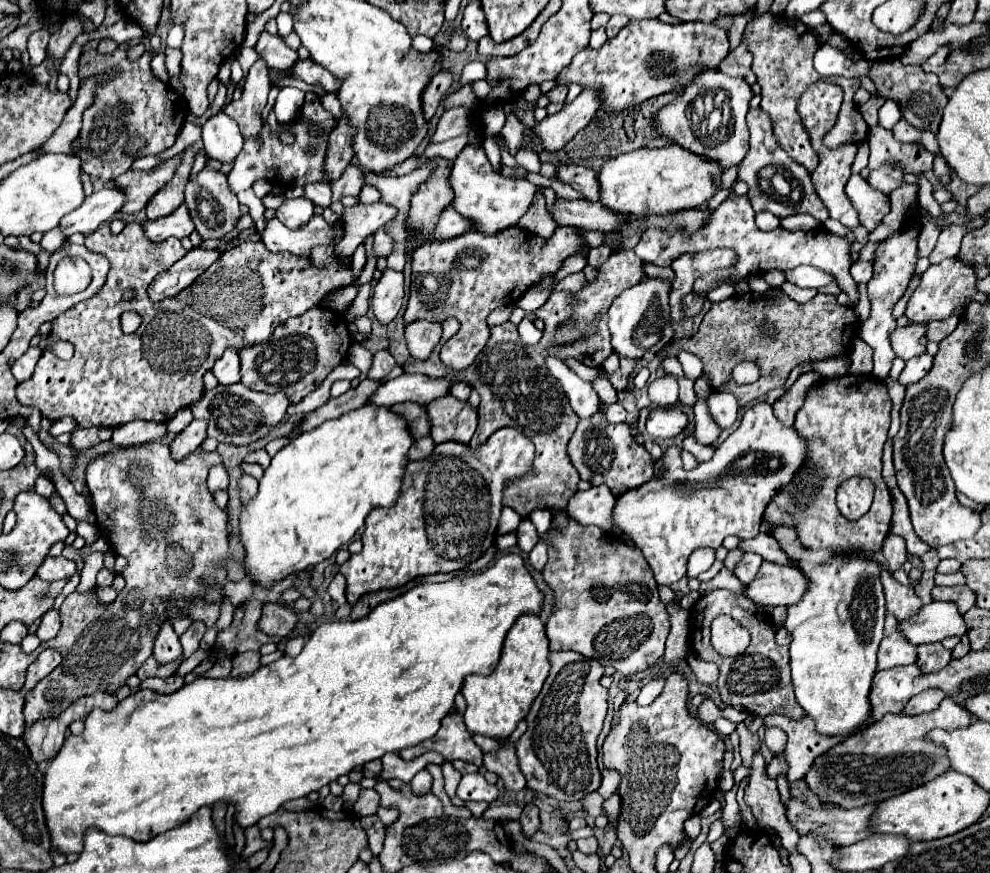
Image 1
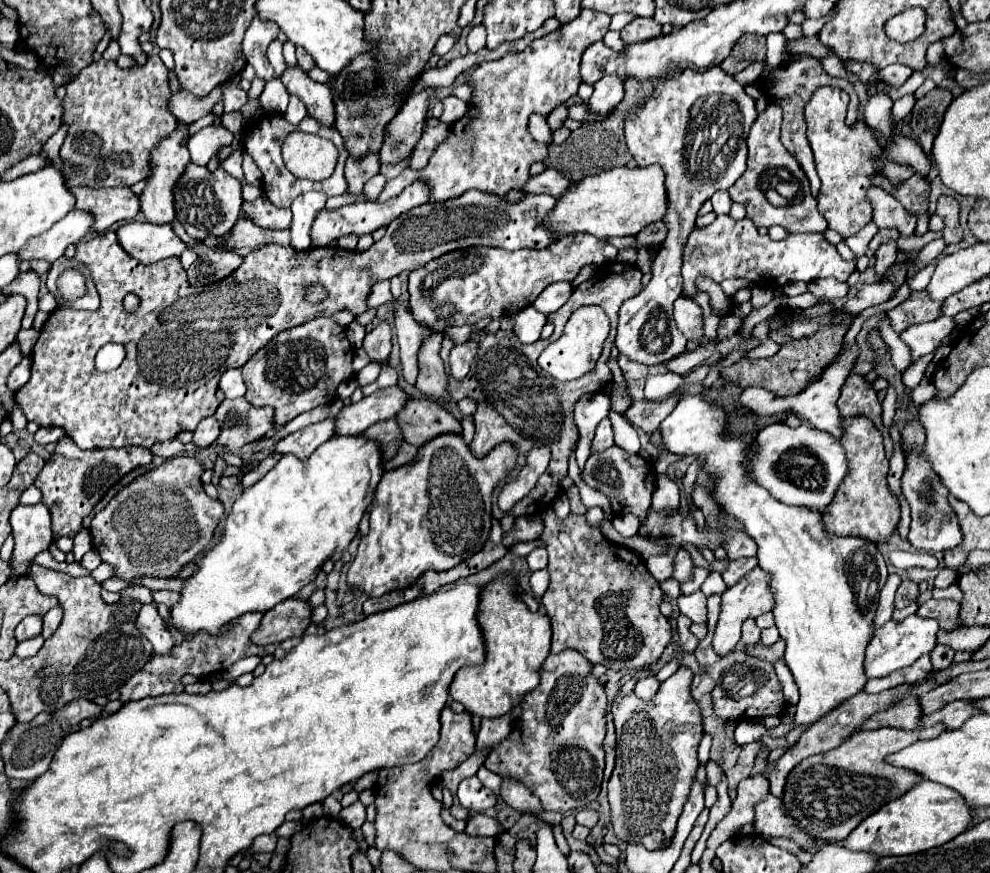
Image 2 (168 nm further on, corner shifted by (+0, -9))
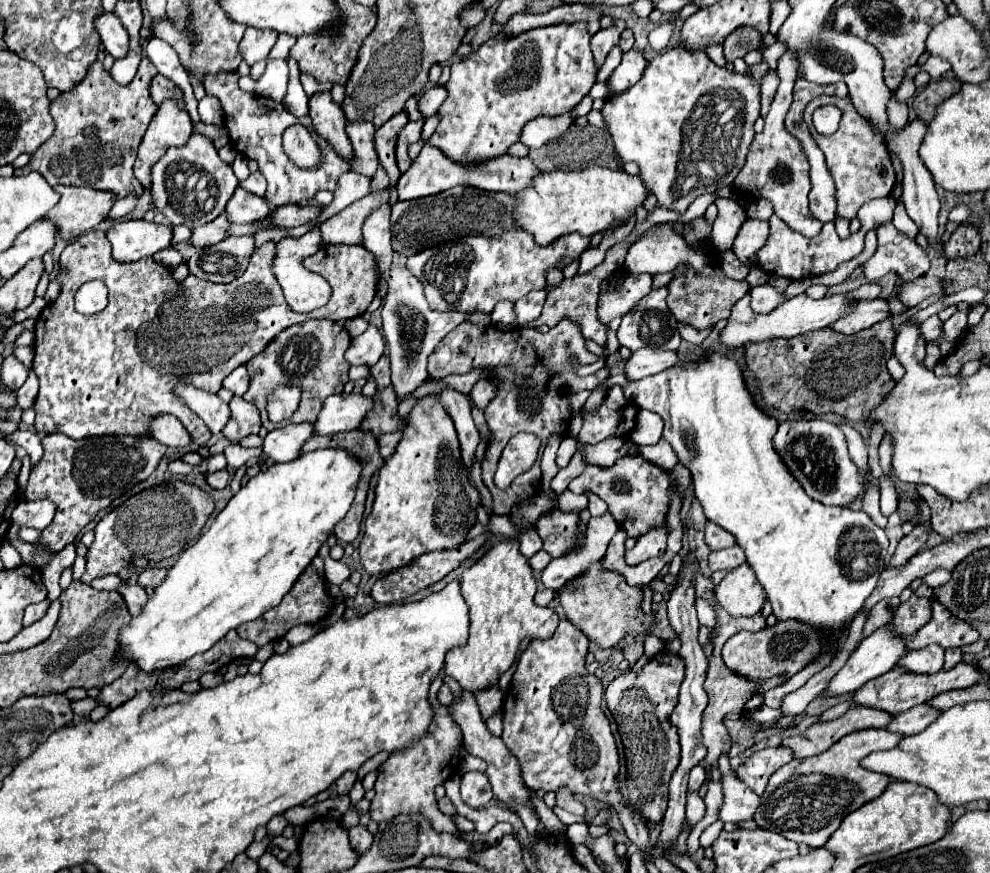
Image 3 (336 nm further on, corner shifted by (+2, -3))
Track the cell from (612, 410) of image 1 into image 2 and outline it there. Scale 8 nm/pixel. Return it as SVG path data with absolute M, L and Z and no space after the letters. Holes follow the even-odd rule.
M603 419L595 431L593 443L591 443L591 453L599 453L605 451L613 445L613 429L611 429L611 421Z

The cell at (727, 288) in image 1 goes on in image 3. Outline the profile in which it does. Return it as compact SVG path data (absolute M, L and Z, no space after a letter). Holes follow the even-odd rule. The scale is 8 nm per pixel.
M753 266L750 269L746 281L749 283L750 288L756 287L758 285L763 285L769 281L770 275L767 272L763 272L760 267Z

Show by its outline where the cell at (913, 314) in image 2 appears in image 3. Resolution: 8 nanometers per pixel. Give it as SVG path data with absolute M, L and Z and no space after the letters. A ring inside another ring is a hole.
M873 299L873 301L859 301L851 315L835 321L831 329L841 331L841 333L857 333L861 329L867 329L891 315L889 311L889 301L887 299Z

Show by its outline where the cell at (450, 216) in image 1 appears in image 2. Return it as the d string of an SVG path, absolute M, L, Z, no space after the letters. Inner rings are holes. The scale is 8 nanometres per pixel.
M467 191L459 197L441 203L425 203L399 215L389 223L385 237L381 241L375 241L366 251L340 248L335 251L331 247L295 251L293 247L265 245L249 253L245 257L245 263L241 265L241 269L237 269L237 273L233 273L233 277L227 277L207 287L193 287L187 283L187 273L181 267L179 257L141 265L137 259L127 257L113 231L97 233L89 237L91 241L79 241L75 245L73 259L89 267L97 293L101 295L101 307L97 311L75 311L63 305L49 315L31 353L31 379L15 393L15 399L29 421L35 421L39 427L61 427L79 449L119 449L129 445L149 449L159 441L177 437L177 433L181 431L195 431L201 419L217 411L219 401L215 399L215 391L225 369L243 367L257 349L265 347L277 333L285 329L297 327L321 315L331 317L333 313L343 309L347 309L355 317L365 313L369 309L367 297L375 283L391 279L401 271L419 269L427 261L455 249L485 245L515 251L541 249L551 245L555 239L547 229L543 229L541 221L555 203L557 199L549 195L533 195L511 203L505 197L495 197L491 193ZM309 281L325 285L325 289L329 291L325 303L309 305L305 301L303 287ZM127 293L135 293L141 301L137 311L133 313L127 313L123 309L123 299ZM111 341L123 345L127 355L121 367L109 373L101 373L95 369L95 355L105 343ZM137 347L141 347L141 367L137 361Z

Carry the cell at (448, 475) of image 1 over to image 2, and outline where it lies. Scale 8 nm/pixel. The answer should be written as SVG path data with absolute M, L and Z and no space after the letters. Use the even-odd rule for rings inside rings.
M443 433L421 445L415 461L385 471L377 491L373 493L371 529L365 537L361 537L357 557L347 573L351 589L361 589L369 597L381 597L389 591L413 585L417 577L429 569L445 571L477 553L477 549L483 549L491 531L491 493L495 485L515 467L515 459L517 451L513 445L505 445L505 449L495 449L485 461L477 461L461 435Z

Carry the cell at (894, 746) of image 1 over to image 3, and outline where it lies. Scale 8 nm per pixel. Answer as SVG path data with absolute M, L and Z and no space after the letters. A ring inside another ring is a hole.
M863 729L845 735L839 739L839 743L817 757L793 759L771 775L767 789L761 795L763 805L759 805L755 811L753 821L761 829L781 833L795 843L805 843L807 847L823 847L839 829L843 817L879 797L891 783L887 775L877 775L875 771L863 769L861 759L873 751L893 749L901 743L903 737L905 735L891 733L887 729Z

